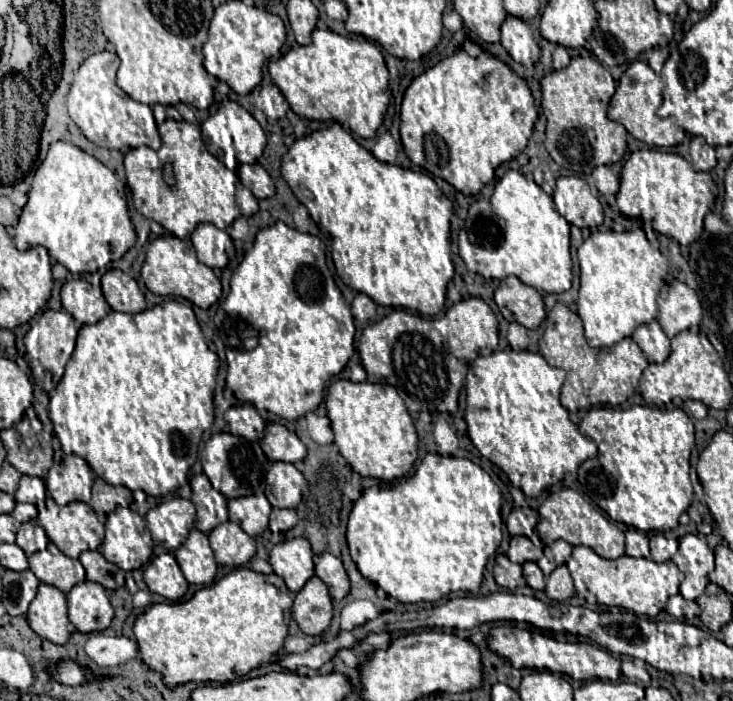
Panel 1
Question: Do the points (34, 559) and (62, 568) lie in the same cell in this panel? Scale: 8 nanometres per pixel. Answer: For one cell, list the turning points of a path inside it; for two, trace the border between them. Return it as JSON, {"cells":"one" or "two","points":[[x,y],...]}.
{"cells":"one","points":[[46,577]]}

